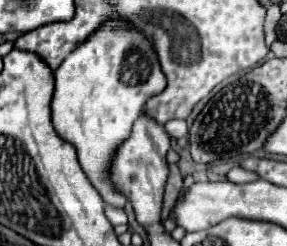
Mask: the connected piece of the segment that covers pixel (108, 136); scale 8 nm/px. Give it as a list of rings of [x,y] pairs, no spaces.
[[[114,20],[104,22],[100,30],[94,30],[84,42],[80,42],[80,46],[76,46],[72,54],[68,54],[68,58],[64,58],[64,62],[58,66],[54,76],[56,76],[56,90],[52,98],[54,128],[64,140],[76,146],[80,166],[88,174],[96,190],[102,194],[104,202],[124,208],[126,198],[108,184],[110,182],[108,170],[110,170],[114,150],[124,138],[130,136],[130,128],[136,116],[140,114],[140,110],[144,108],[146,100],[152,98],[154,94],[160,94],[166,88],[164,72],[160,70],[160,62],[154,50],[150,48],[150,42],[142,34],[136,34],[136,30],[128,30],[128,26],[124,26],[122,22],[114,22]]]

